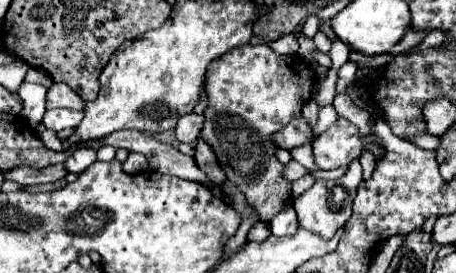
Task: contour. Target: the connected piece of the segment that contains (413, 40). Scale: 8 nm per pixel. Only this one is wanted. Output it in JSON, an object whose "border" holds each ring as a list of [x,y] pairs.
{"border":[[[409,29],[407,33],[405,33],[405,37],[389,51],[389,53],[393,53],[393,55],[397,55],[397,53],[401,53],[401,51],[407,51],[407,49],[413,49],[415,45],[419,45],[421,41],[425,39],[425,35],[421,35],[421,31],[413,31],[413,29]]]}

